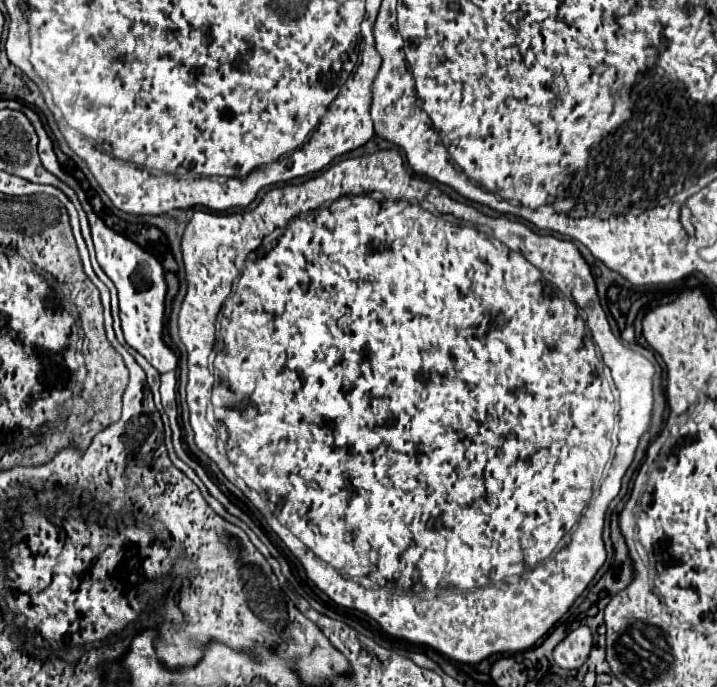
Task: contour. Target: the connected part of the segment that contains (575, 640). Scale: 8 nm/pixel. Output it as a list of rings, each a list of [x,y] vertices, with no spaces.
[[[581,625],[575,631],[571,631],[553,651],[553,659],[563,669],[579,669],[593,647],[593,635],[591,629]]]

